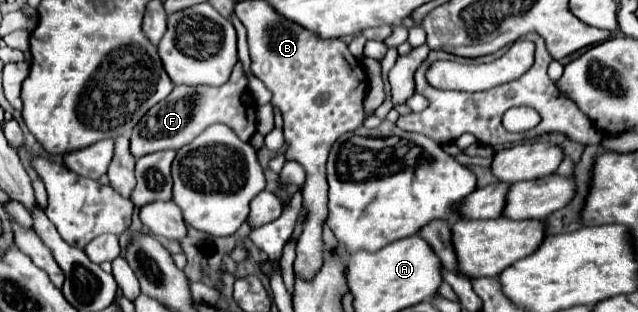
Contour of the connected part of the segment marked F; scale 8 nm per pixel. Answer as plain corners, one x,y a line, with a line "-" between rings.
237,63
229,81
221,87
185,87
177,85
167,99
157,103
147,111
147,115
133,127
129,151
133,157
143,157
147,153
163,151
163,149
181,149
189,141
193,141
199,133
203,133
209,125
223,123
231,127
241,141
249,141
257,131
257,103
253,95
247,91
247,75

